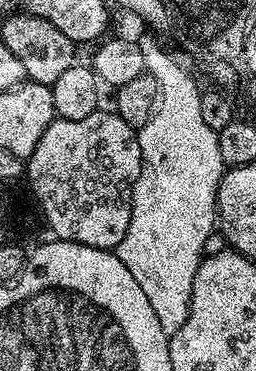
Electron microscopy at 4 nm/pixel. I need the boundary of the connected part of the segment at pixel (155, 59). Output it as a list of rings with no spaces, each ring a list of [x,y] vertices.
[[[140,36],[138,43],[144,52],[146,73],[153,75],[159,84],[159,104],[155,107],[155,114],[138,130],[143,160],[141,175],[131,196],[129,231],[125,231],[125,239],[121,239],[117,252],[121,263],[129,267],[129,275],[133,275],[141,291],[145,291],[157,319],[161,319],[161,331],[170,335],[181,331],[181,323],[185,323],[189,315],[193,277],[197,275],[197,267],[208,248],[206,245],[211,237],[211,228],[214,230],[217,225],[215,196],[225,166],[221,159],[219,135],[213,131],[213,127],[206,125],[201,115],[201,85],[159,46],[157,38]]]

